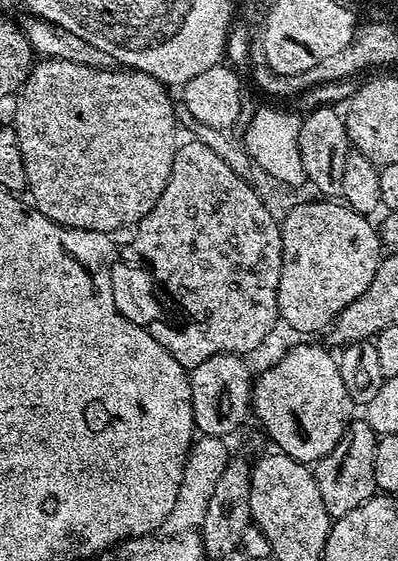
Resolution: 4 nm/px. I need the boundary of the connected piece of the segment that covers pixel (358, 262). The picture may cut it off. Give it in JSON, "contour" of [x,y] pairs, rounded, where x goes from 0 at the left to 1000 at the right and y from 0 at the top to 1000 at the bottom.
{"contour":[[[852,357],[751,360],[721,383],[709,383],[706,506],[696,513],[696,549],[709,579],[734,581],[751,599],[781,599],[839,576],[842,565],[877,549],[927,513],[957,465],[957,433],[945,398],[925,383],[887,378]]]}

